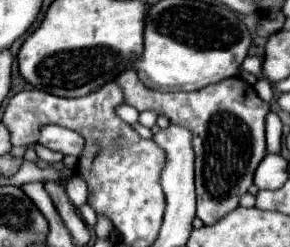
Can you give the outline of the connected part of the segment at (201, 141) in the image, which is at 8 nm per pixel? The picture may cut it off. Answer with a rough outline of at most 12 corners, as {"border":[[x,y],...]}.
{"border":[[235,76],[197,92],[117,82],[193,130],[197,216],[233,212],[267,154],[269,104]]}

